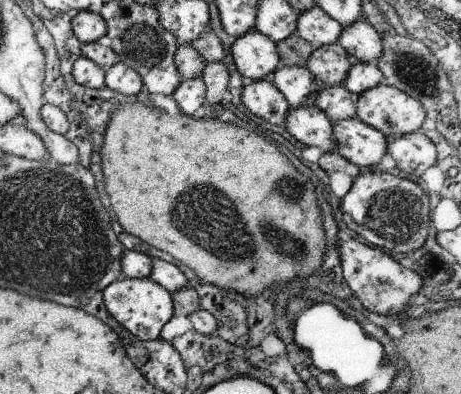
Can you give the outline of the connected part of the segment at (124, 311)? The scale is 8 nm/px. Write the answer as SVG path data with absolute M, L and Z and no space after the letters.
M119 278L117 282L109 284L103 292L107 312L141 342L157 340L163 322L169 322L171 318L171 300L173 296L169 296L169 292L151 278L137 278L137 280Z

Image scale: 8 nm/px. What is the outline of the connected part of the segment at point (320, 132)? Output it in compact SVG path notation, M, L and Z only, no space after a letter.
M299 106L289 108L285 116L285 130L301 144L317 146L323 154L335 152L335 138L333 138L333 124L329 122L327 114L313 106Z

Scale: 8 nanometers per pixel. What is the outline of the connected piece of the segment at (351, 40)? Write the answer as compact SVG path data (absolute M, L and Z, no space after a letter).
M357 20L351 26L343 28L341 36L337 38L337 44L347 50L353 62L369 64L369 62L375 62L383 52L383 44L375 28L365 20Z

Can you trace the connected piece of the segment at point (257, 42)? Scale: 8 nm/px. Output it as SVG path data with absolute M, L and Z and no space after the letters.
M251 30L237 38L231 46L231 54L237 72L249 82L271 80L271 74L281 66L275 42L259 30Z

